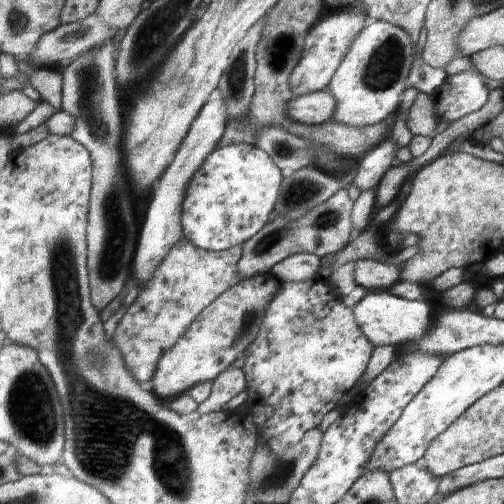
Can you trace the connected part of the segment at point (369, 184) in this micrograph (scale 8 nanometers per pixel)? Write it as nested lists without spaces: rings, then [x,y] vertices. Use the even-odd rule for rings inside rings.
[[[386,138],[358,160],[358,173],[350,184],[358,187],[360,192],[374,190],[381,182],[382,176],[390,171],[396,154],[396,144],[392,138]]]

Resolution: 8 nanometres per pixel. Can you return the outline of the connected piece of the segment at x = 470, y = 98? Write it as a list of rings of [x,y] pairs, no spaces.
[[[479,68],[450,75],[441,88],[431,94],[434,118],[451,122],[480,110],[488,102],[486,76]]]

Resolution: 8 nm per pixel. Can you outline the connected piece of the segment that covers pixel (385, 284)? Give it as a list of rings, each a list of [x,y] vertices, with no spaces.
[[[372,259],[358,260],[353,274],[356,284],[369,291],[377,288],[387,290],[400,280],[398,265],[373,261]]]

